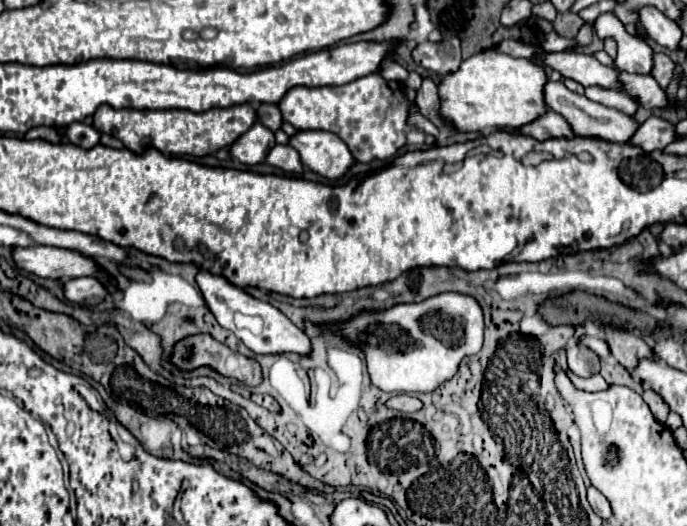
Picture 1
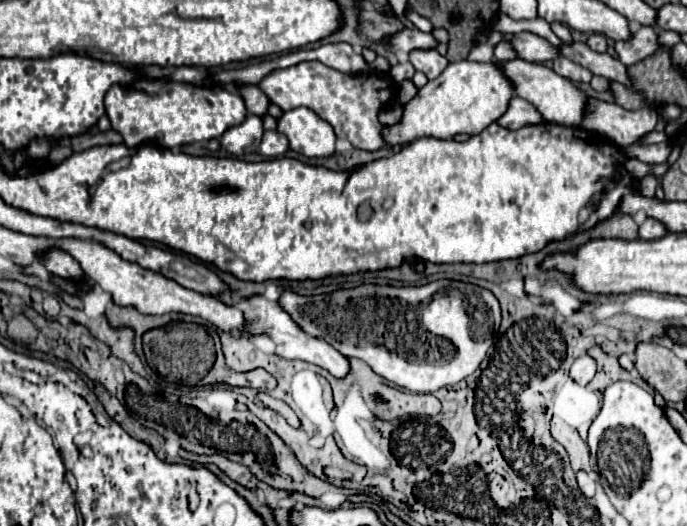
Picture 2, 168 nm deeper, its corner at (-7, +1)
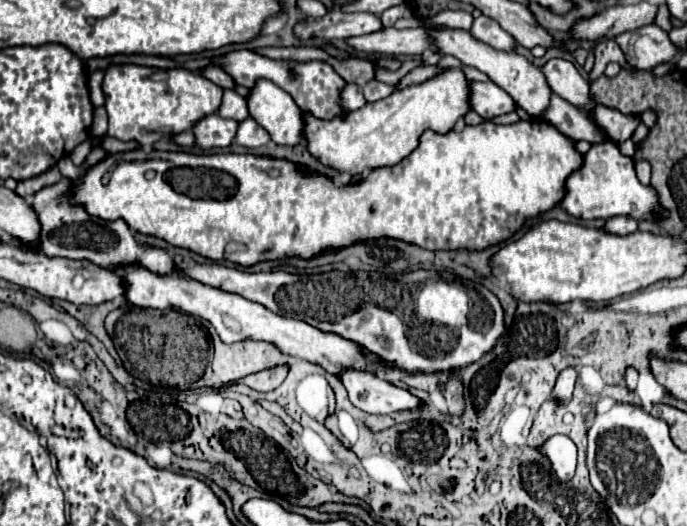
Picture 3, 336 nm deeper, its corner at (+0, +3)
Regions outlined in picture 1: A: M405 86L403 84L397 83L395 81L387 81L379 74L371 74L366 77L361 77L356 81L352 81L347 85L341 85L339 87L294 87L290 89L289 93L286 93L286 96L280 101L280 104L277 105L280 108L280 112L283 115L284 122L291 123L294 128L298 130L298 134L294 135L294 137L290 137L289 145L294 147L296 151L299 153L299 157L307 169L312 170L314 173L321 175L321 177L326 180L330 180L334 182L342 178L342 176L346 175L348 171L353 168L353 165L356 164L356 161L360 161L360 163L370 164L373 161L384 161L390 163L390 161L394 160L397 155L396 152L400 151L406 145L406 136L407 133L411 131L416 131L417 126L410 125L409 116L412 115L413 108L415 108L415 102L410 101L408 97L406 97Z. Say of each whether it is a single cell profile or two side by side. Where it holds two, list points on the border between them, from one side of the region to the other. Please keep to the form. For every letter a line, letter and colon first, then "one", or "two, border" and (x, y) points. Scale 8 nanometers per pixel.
A: two, border (298, 130), (321, 129), (333, 132), (347, 146), (356, 160)

